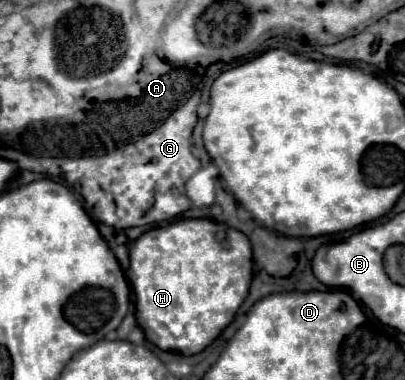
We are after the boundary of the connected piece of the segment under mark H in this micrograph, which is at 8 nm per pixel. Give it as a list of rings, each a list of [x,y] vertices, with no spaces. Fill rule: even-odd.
[[[178,219],[168,227],[154,227],[140,235],[130,249],[127,278],[136,298],[136,319],[146,339],[164,351],[200,353],[228,327],[248,295],[252,275],[246,275],[246,235],[212,219]]]

